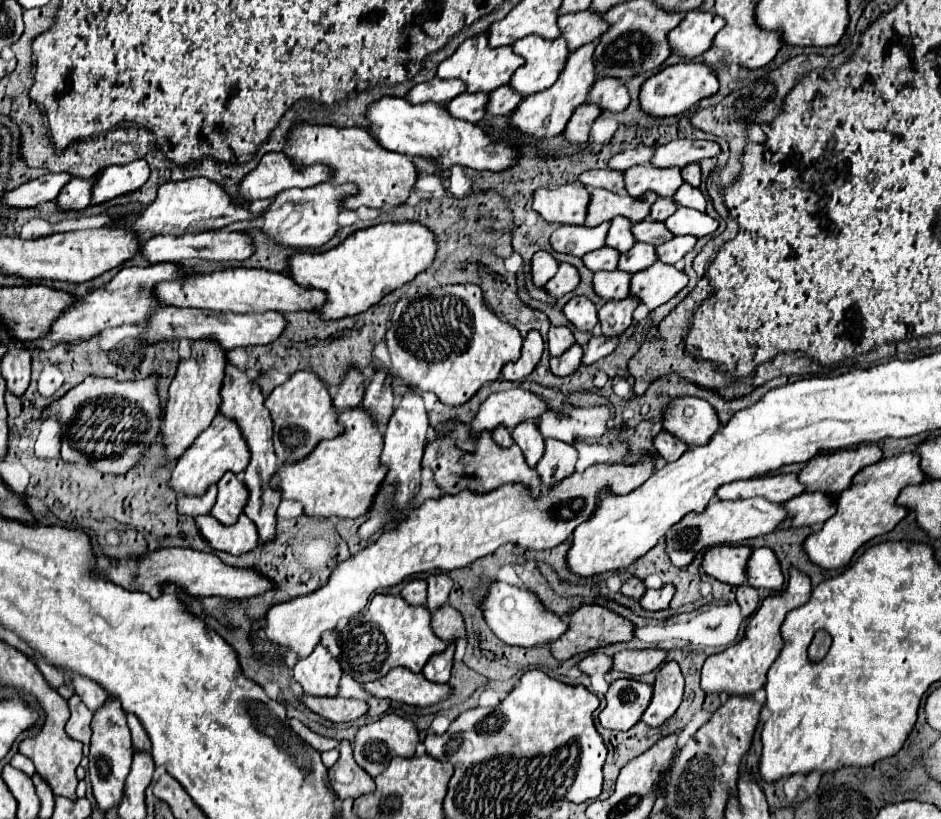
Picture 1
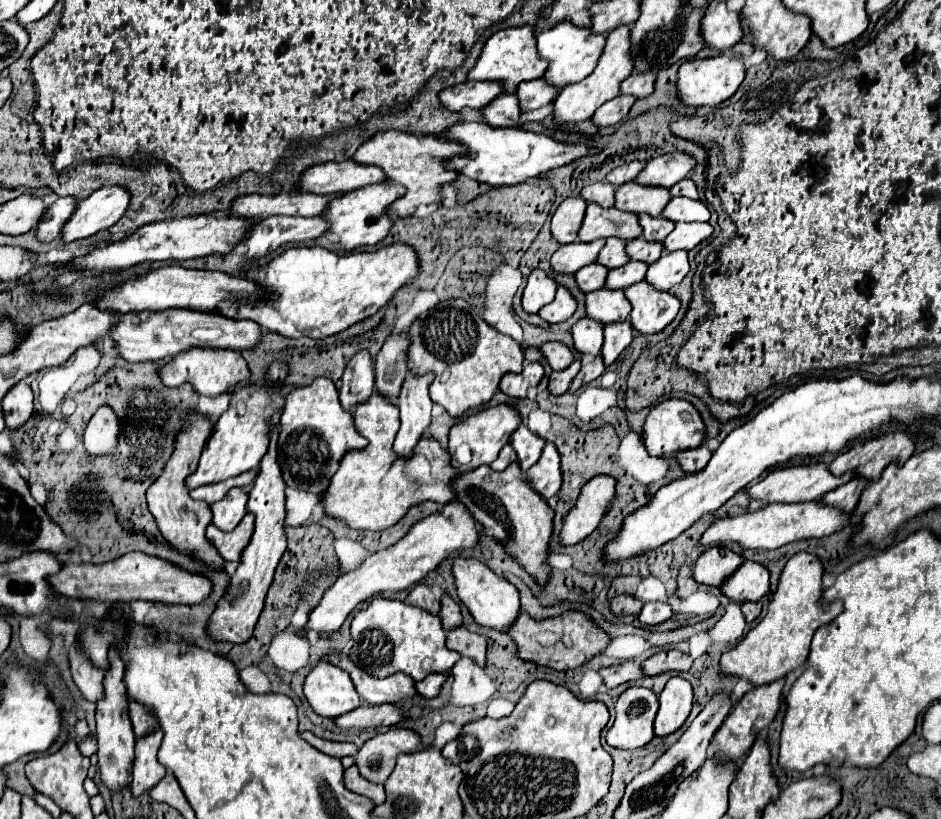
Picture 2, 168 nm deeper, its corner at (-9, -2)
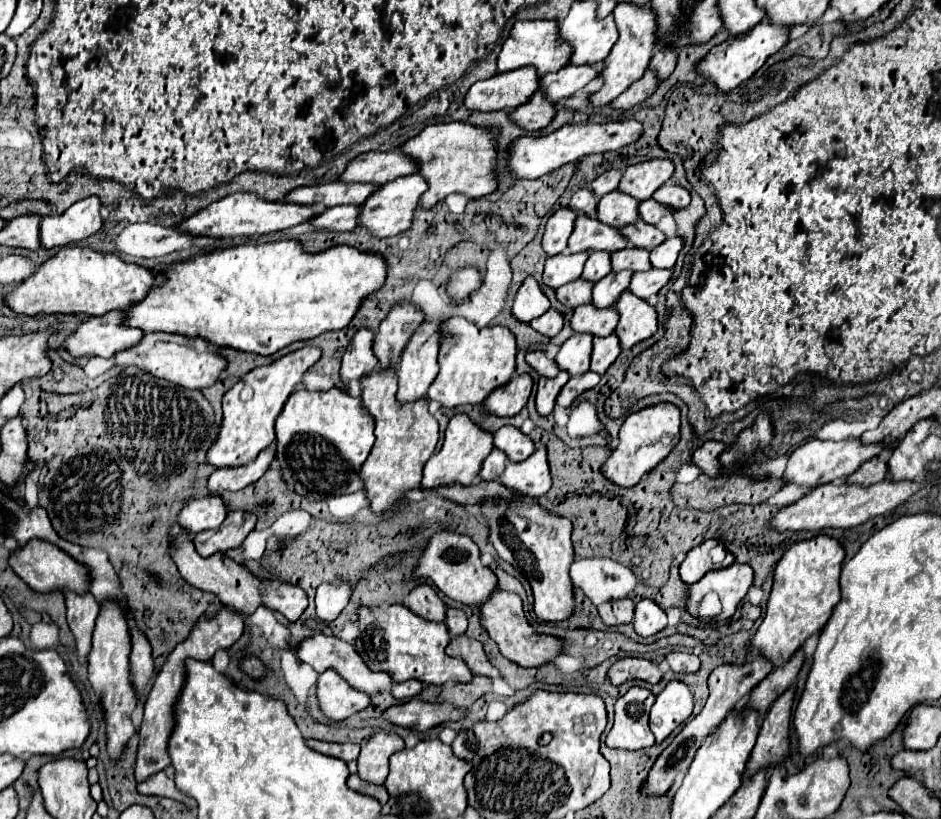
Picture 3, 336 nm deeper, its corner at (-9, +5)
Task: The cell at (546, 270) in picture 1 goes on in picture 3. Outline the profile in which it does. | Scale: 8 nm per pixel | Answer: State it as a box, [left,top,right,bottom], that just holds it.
[513,277,551,323]

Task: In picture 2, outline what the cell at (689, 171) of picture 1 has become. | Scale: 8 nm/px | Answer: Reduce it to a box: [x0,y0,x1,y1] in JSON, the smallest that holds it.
[671,180,699,200]

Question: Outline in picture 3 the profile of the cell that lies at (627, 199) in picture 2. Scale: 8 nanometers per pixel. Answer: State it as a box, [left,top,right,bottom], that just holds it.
[597,189,639,227]

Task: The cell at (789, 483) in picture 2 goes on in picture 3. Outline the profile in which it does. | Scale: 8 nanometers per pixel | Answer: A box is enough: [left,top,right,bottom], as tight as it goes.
[785,439,883,487]

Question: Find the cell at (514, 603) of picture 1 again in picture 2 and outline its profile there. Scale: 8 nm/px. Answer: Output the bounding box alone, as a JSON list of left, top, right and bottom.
[453,556,521,632]

